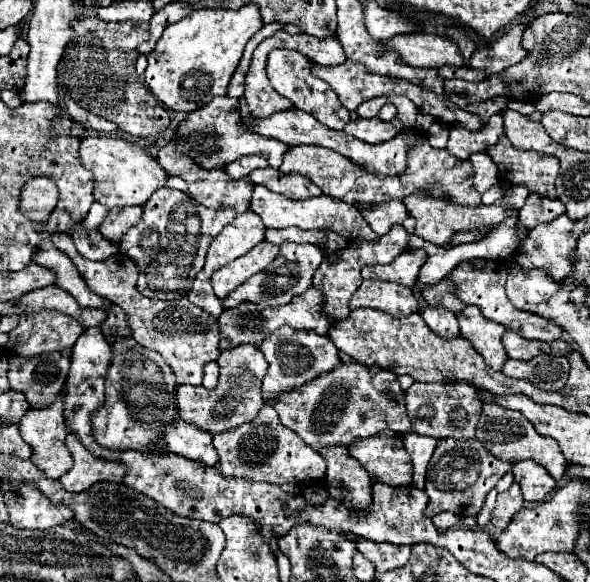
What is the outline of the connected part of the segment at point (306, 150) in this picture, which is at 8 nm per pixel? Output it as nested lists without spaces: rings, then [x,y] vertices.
[[[414,131],[414,133],[416,133],[416,141],[408,147],[406,171],[396,177],[372,175],[364,167],[346,159],[344,155],[338,155],[336,151],[330,151],[324,147],[314,147],[314,145],[290,147],[290,151],[286,151],[286,155],[284,155],[280,171],[306,175],[322,189],[324,195],[330,195],[332,199],[344,201],[344,203],[372,205],[372,203],[384,203],[386,199],[402,199],[414,191],[426,191],[426,193],[432,193],[434,197],[448,195],[462,205],[470,205],[470,207],[480,205],[480,195],[474,191],[474,181],[472,181],[474,169],[470,167],[470,161],[454,159],[452,155],[448,155],[446,149],[434,149],[428,143],[426,135],[422,135],[420,131]]]

